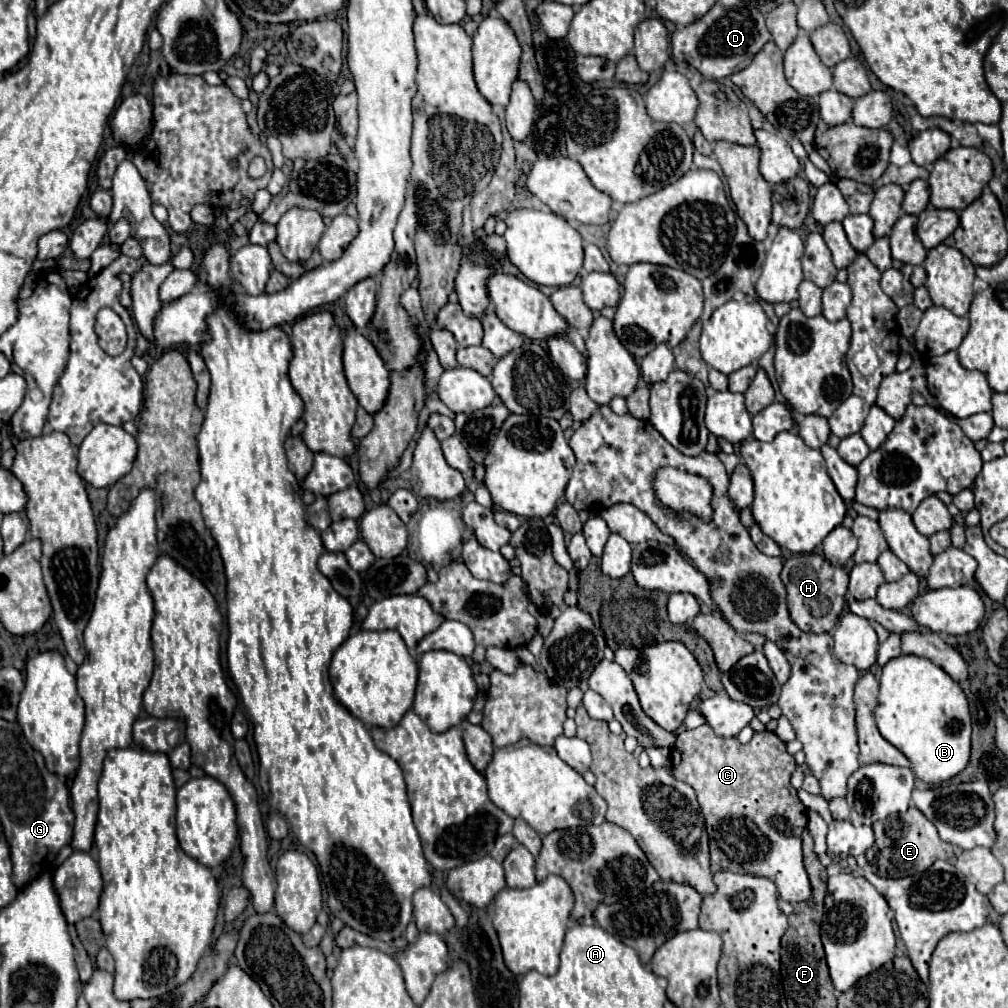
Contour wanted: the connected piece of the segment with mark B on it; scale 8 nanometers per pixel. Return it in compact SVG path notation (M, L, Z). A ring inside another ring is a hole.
M900 655L892 661L888 661L882 669L880 677L880 695L878 695L878 707L874 709L876 725L886 741L890 741L894 747L898 747L908 759L910 767L916 773L918 779L924 783L942 783L952 777L956 777L970 759L970 733L972 733L972 721L970 721L970 709L966 695L962 687L938 665L924 657L916 655Z

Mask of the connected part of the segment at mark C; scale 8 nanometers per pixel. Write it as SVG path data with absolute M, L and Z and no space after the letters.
M708 725L696 729L684 729L676 737L672 751L672 773L678 781L690 785L696 791L702 815L706 819L706 831L710 837L710 859L722 869L734 873L746 873L756 877L768 877L774 881L780 897L788 903L800 903L810 899L810 881L802 863L800 835L808 825L808 815L798 799L796 789L790 785L790 777L796 771L794 757L786 751L786 743L774 731L754 733L752 741L742 745L736 737L720 739Z

